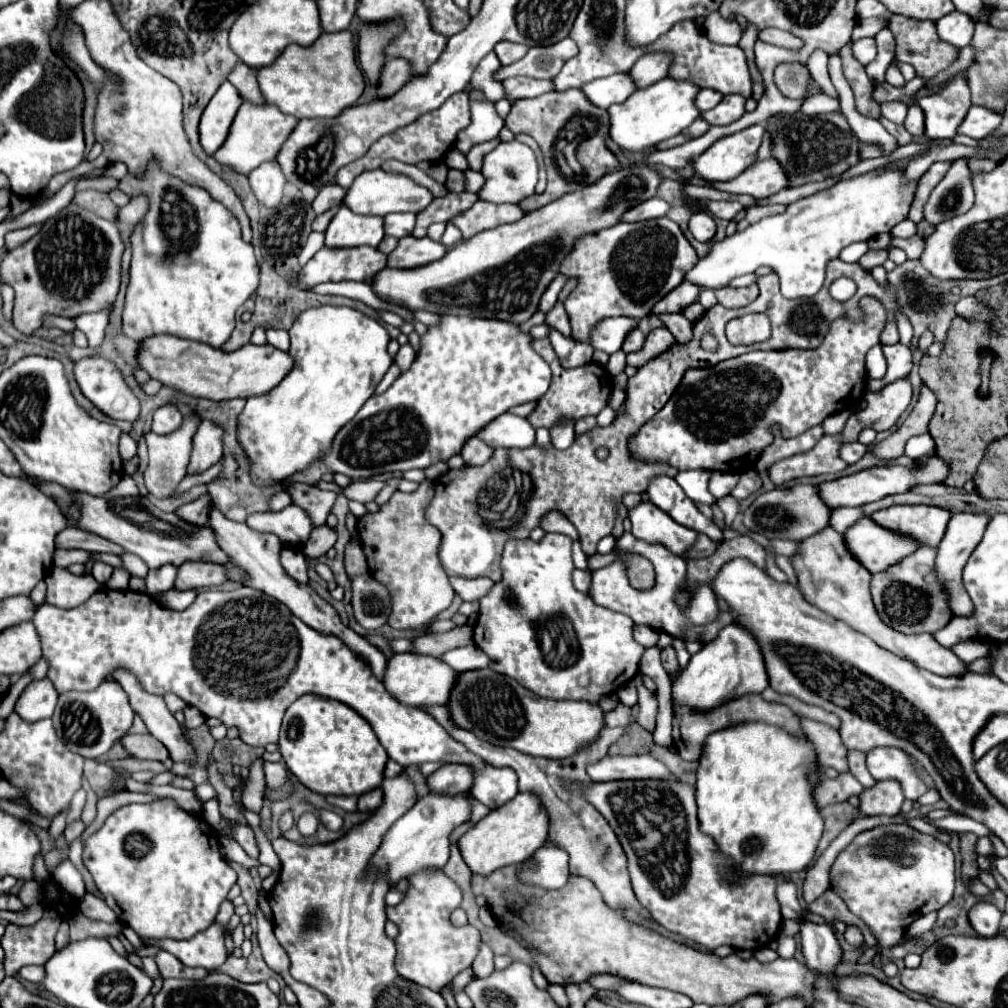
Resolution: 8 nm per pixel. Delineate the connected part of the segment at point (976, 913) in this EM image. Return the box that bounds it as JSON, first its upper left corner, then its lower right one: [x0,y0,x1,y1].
[968,902,1002,936]

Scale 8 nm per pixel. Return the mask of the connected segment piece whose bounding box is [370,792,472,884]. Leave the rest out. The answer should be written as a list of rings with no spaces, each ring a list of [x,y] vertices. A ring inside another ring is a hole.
[[[430,792],[428,796],[420,798],[414,808],[410,808],[394,826],[388,830],[380,850],[372,858],[370,872],[376,874],[378,870],[386,870],[390,884],[408,878],[414,870],[420,868],[444,868],[450,856],[450,834],[460,824],[470,820],[470,792],[460,792],[454,796]]]

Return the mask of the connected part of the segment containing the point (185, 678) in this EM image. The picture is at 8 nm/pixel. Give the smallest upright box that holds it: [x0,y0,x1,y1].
[32,586,518,810]

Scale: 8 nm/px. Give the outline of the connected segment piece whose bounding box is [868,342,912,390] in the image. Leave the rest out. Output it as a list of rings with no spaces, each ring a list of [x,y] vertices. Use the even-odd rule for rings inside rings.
[[[892,344],[892,346],[884,346],[884,356],[888,360],[888,372],[882,380],[868,380],[868,390],[882,390],[882,386],[894,382],[894,378],[902,378],[906,374],[910,374],[910,366],[912,366],[912,354],[910,348],[904,344]]]

